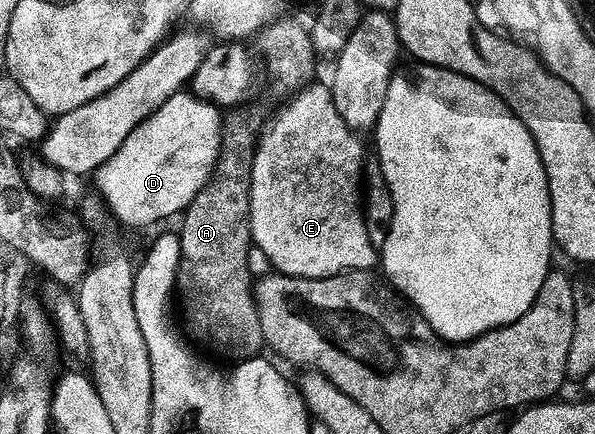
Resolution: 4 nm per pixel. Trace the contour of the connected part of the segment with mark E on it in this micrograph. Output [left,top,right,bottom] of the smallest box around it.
[250,83,376,278]

